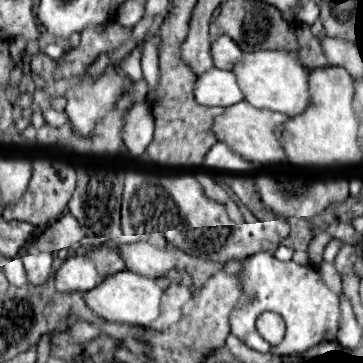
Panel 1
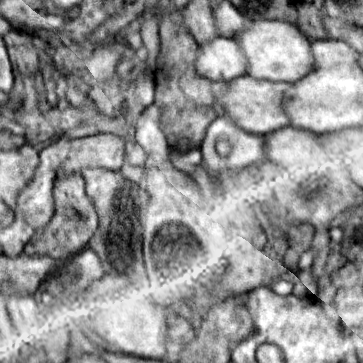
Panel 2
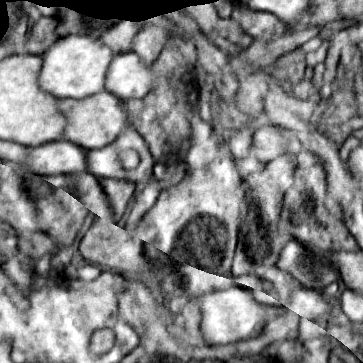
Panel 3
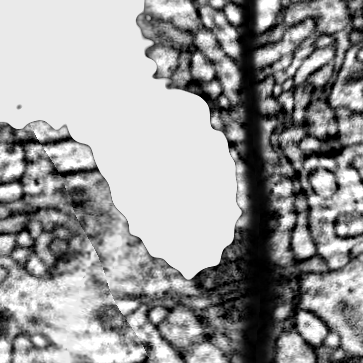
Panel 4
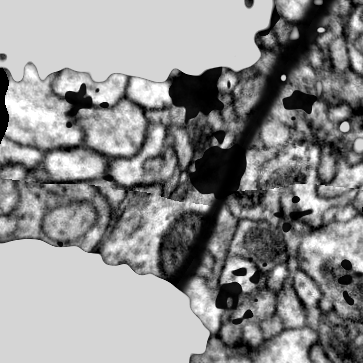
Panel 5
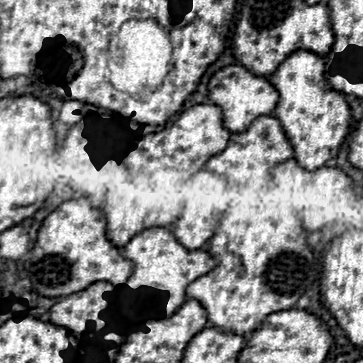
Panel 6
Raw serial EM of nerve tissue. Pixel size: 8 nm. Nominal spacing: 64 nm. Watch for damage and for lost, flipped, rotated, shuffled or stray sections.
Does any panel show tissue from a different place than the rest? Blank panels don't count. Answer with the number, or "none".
6

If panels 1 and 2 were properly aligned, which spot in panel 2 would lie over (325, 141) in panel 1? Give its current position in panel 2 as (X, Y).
(325, 98)

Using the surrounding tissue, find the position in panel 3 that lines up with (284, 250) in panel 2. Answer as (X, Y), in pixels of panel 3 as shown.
(62, 258)

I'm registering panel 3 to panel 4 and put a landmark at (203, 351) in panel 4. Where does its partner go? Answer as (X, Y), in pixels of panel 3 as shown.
(147, 320)

